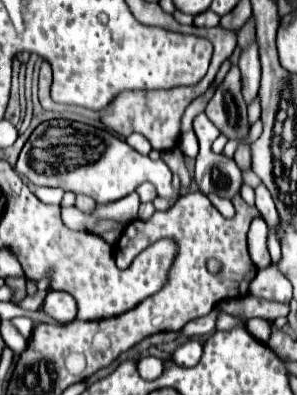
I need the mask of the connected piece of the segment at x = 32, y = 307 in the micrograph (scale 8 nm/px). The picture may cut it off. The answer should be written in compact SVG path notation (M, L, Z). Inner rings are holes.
M38 291L34 297L24 297L22 301L18 301L16 305L18 307L22 307L22 309L26 309L26 311L36 311L38 307L40 307L40 303L42 303L42 299L44 299L44 291Z

